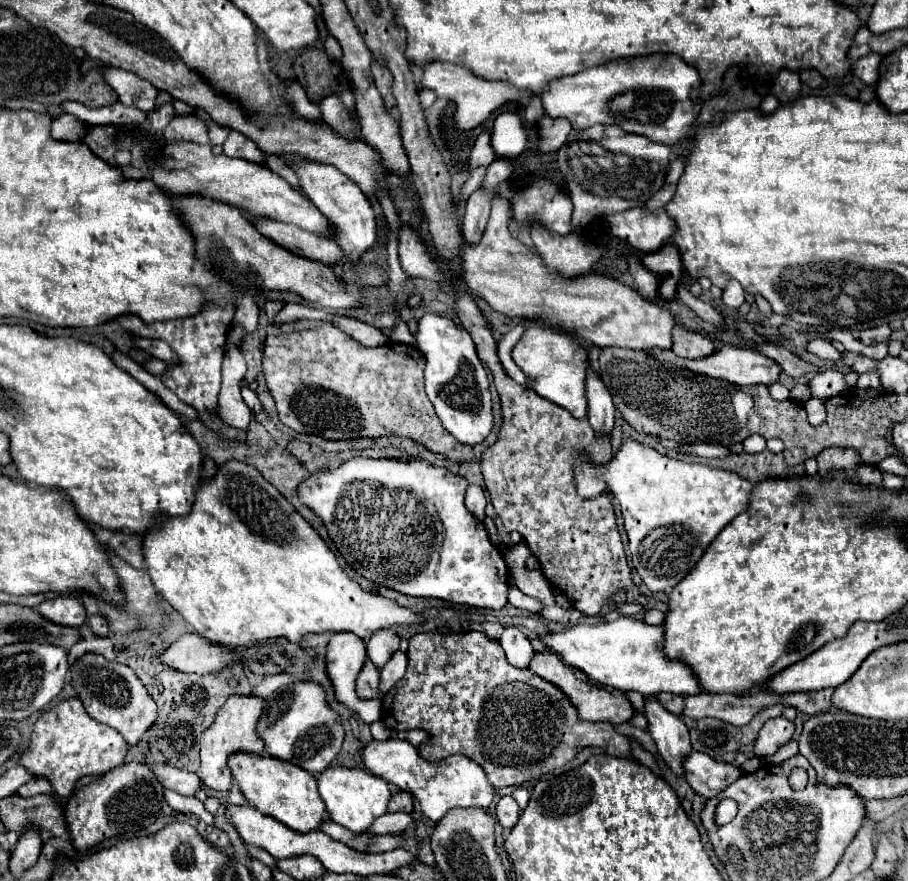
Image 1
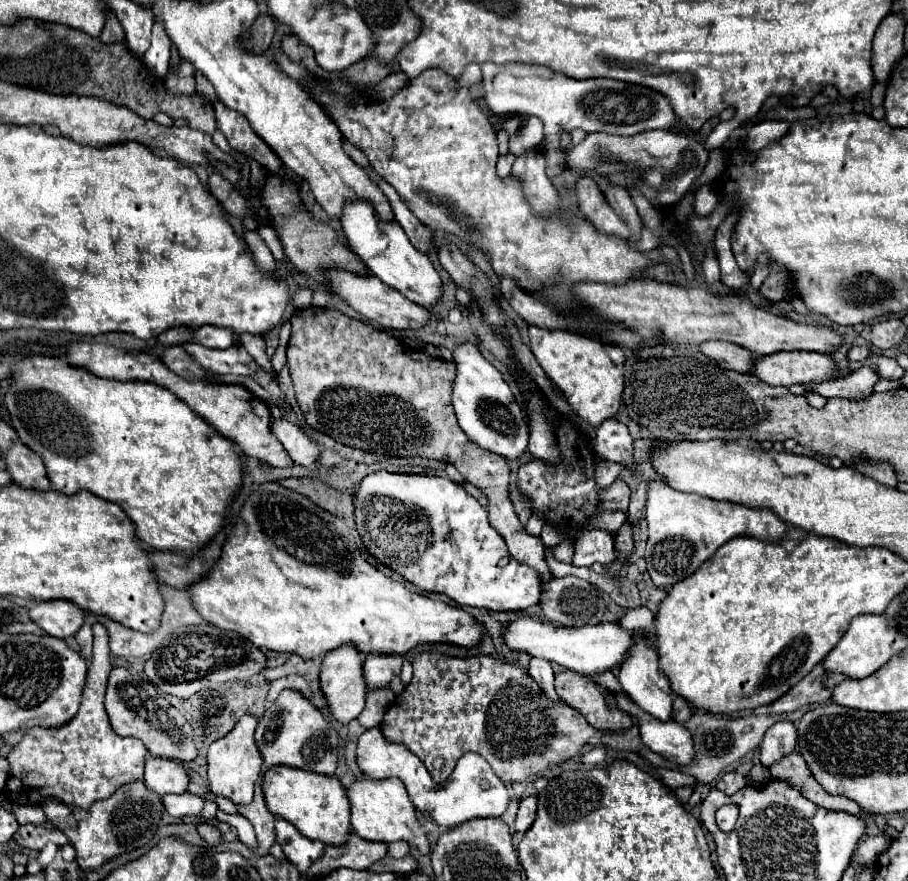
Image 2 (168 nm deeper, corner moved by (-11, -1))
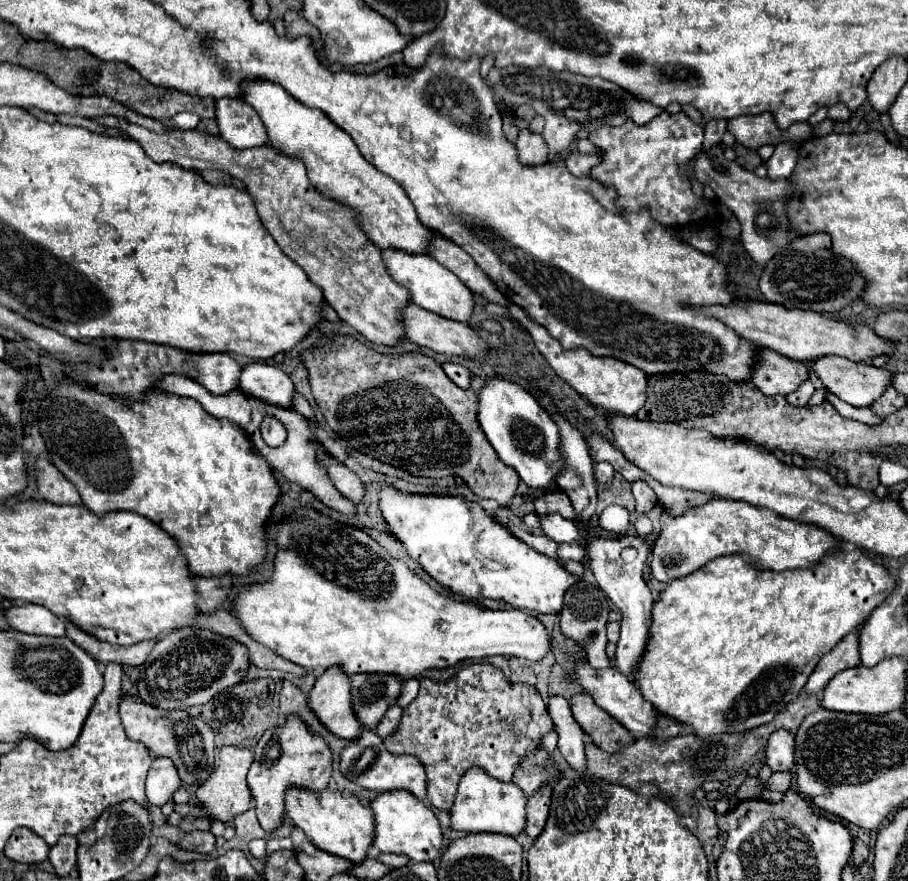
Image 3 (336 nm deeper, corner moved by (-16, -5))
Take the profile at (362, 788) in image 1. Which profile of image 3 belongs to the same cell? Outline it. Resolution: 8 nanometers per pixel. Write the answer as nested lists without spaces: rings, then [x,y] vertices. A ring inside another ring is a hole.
[[[388,791],[380,793],[370,803],[376,817],[376,837],[374,847],[382,853],[406,855],[410,861],[434,861],[442,849],[442,827],[432,809],[424,801],[416,799],[408,791]]]

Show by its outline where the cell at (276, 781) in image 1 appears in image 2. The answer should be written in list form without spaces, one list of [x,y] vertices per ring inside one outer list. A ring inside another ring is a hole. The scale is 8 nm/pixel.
[[[279,765],[267,769],[261,787],[267,809],[275,817],[283,817],[293,823],[307,839],[315,839],[325,845],[341,845],[349,837],[349,799],[337,777]]]

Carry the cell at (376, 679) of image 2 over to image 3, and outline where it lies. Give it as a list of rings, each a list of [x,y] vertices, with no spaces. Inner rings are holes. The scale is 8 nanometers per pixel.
[[[352,675],[350,677],[352,711],[362,727],[376,729],[388,707],[400,695],[402,681],[394,675]]]

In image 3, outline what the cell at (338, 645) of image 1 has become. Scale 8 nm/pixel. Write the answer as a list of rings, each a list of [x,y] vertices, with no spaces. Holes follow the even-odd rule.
[[[330,667],[316,679],[308,695],[308,707],[318,721],[340,739],[352,741],[360,733],[360,723],[350,701],[350,679],[342,669]]]

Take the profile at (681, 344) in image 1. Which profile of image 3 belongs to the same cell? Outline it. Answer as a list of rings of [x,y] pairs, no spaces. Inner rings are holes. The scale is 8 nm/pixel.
[[[772,349],[762,351],[760,363],[756,363],[752,383],[766,395],[788,395],[796,391],[810,375],[804,361],[788,359]]]

